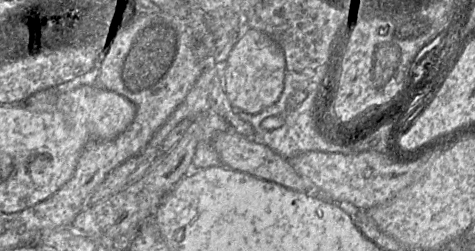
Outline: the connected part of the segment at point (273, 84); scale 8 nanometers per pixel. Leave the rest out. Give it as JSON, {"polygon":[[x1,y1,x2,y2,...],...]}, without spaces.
{"polygon":[[245,28,223,66,224,87,235,111,256,114,274,104,283,90,286,70,280,46,266,34]]}

